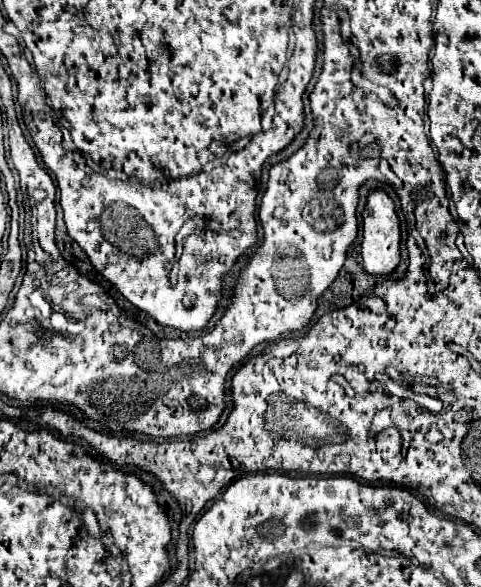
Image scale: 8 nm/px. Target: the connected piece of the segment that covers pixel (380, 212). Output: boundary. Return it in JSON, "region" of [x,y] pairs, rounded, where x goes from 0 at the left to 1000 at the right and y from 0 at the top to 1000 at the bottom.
{"region":[[[773,325],[765,332],[757,370],[757,407],[753,407],[753,445],[757,462],[769,468],[811,468],[832,448],[832,373],[819,356],[819,342],[798,325]]]}

